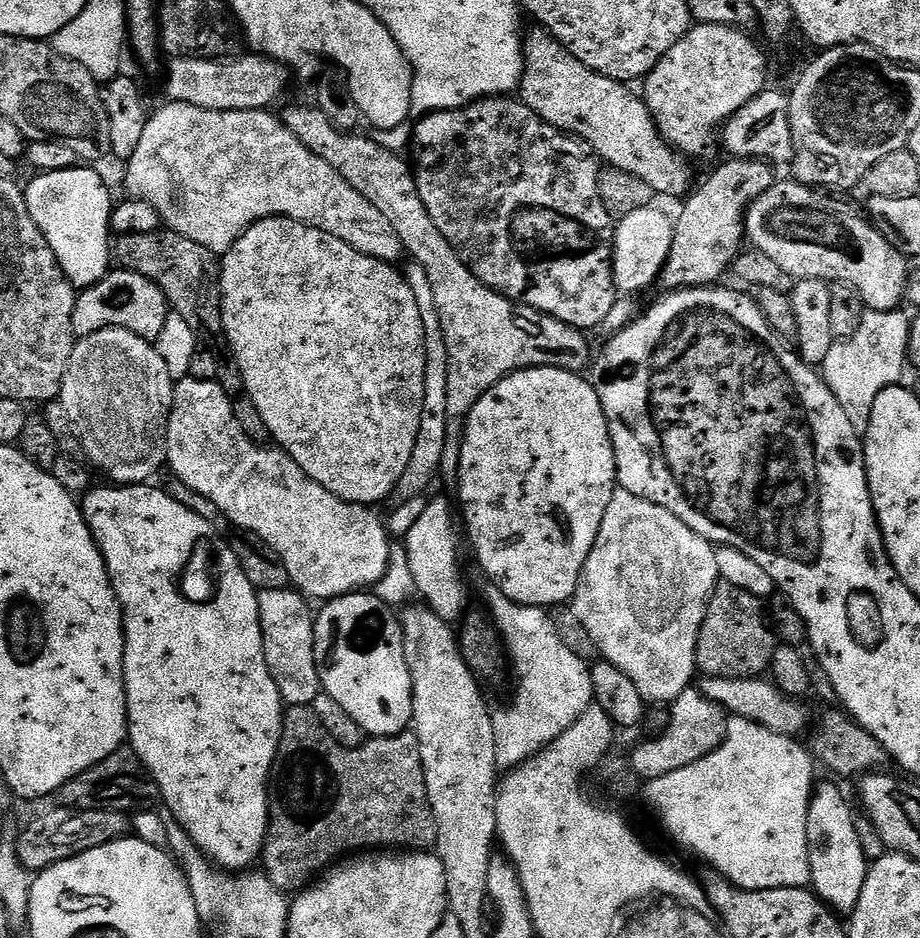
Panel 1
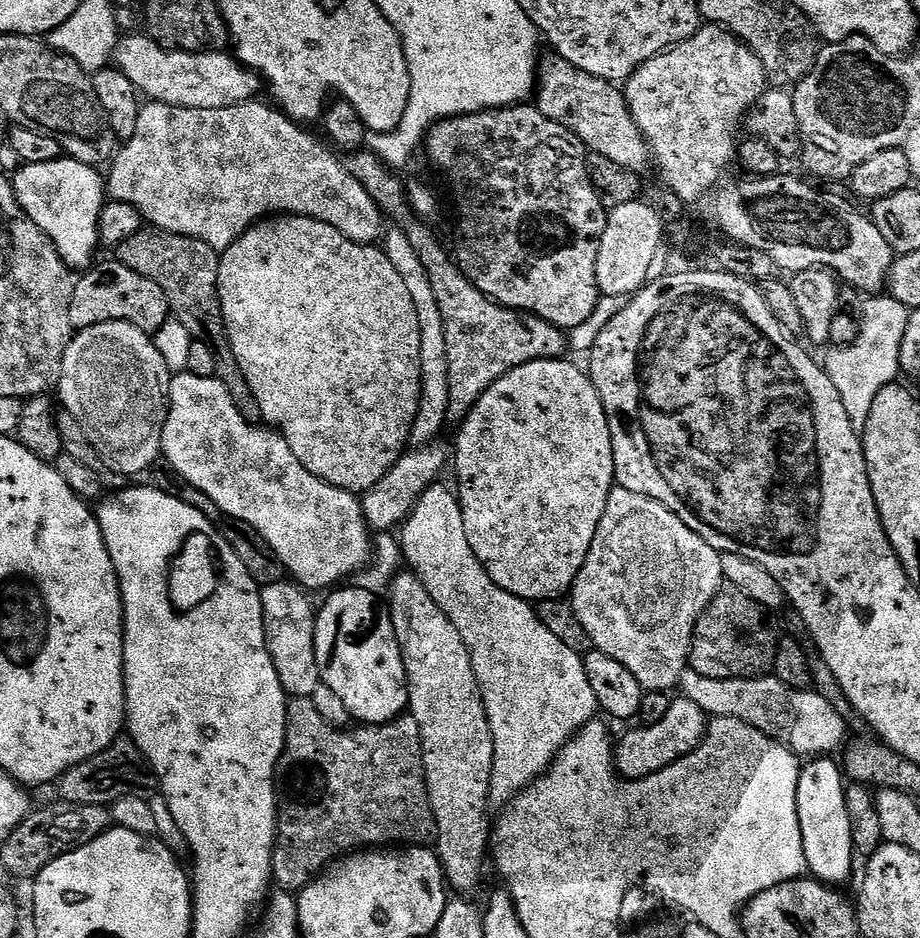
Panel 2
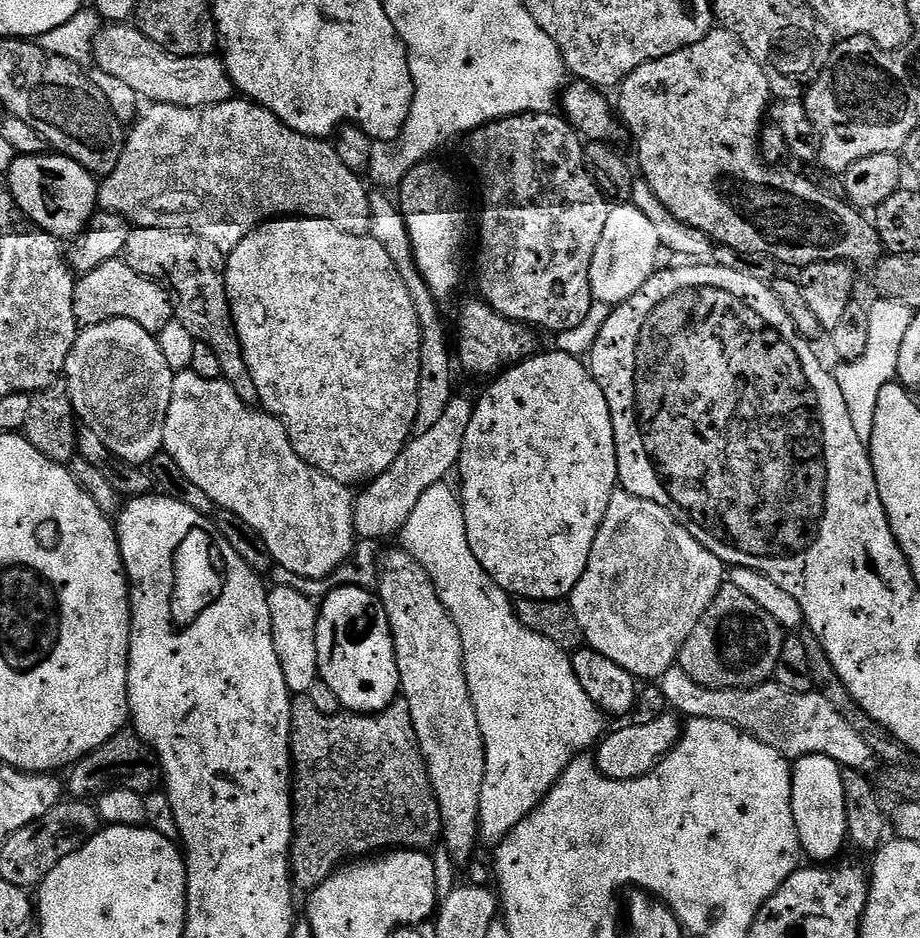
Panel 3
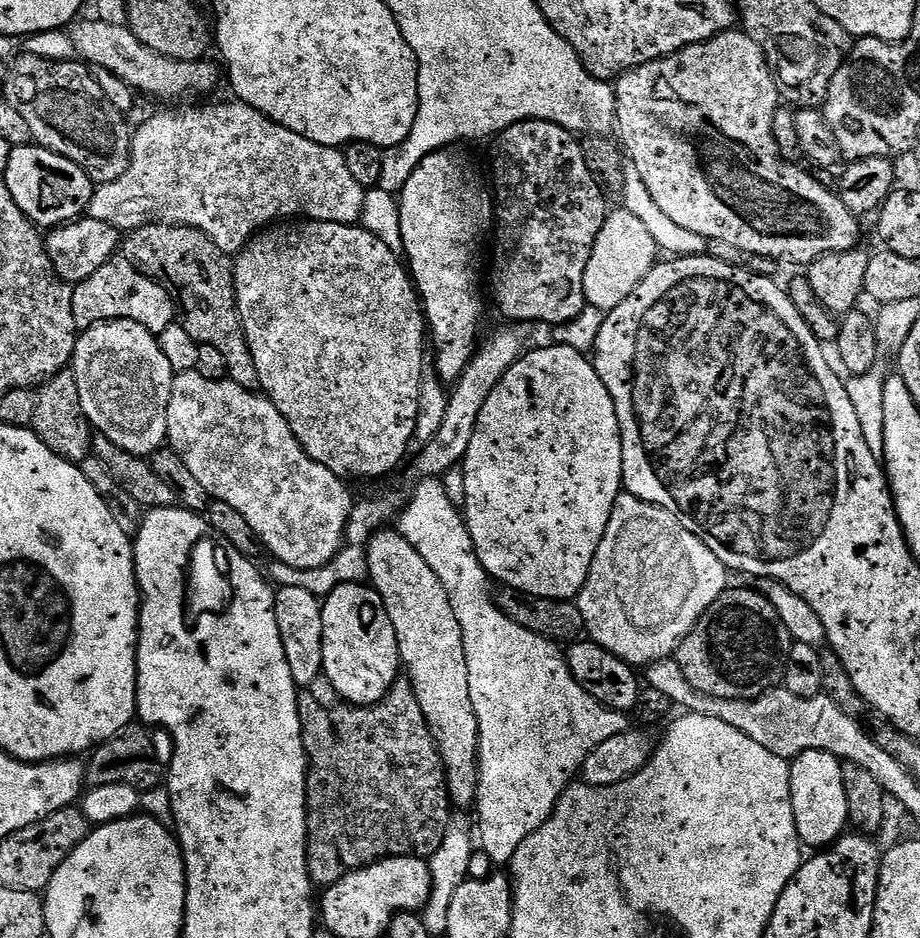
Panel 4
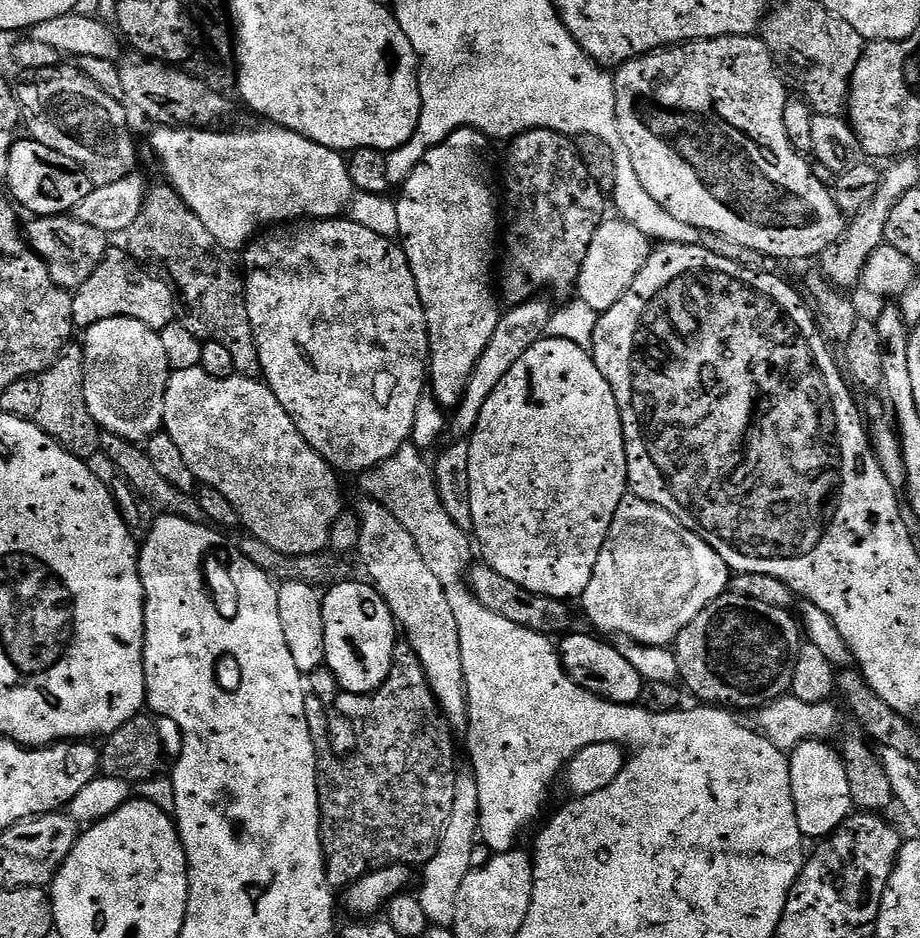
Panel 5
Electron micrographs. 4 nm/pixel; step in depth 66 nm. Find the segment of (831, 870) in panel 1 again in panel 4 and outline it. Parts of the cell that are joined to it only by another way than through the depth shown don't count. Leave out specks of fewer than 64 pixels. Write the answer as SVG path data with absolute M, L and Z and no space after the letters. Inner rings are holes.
M806 750L791 761L790 767L790 790L796 829L807 847L809 844L812 850L823 850L845 835L850 824L846 786L842 786L842 762L829 752Z

